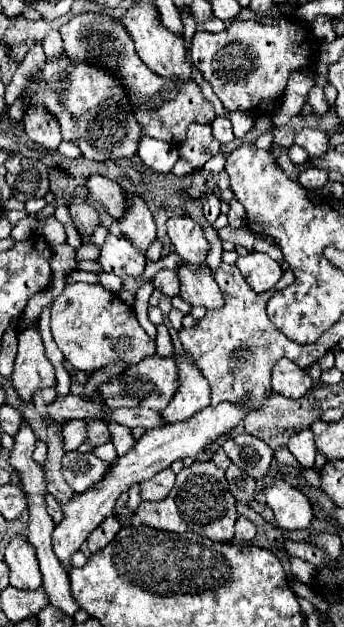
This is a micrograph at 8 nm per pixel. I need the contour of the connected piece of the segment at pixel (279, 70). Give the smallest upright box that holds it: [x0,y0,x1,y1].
[189,17,317,111]

